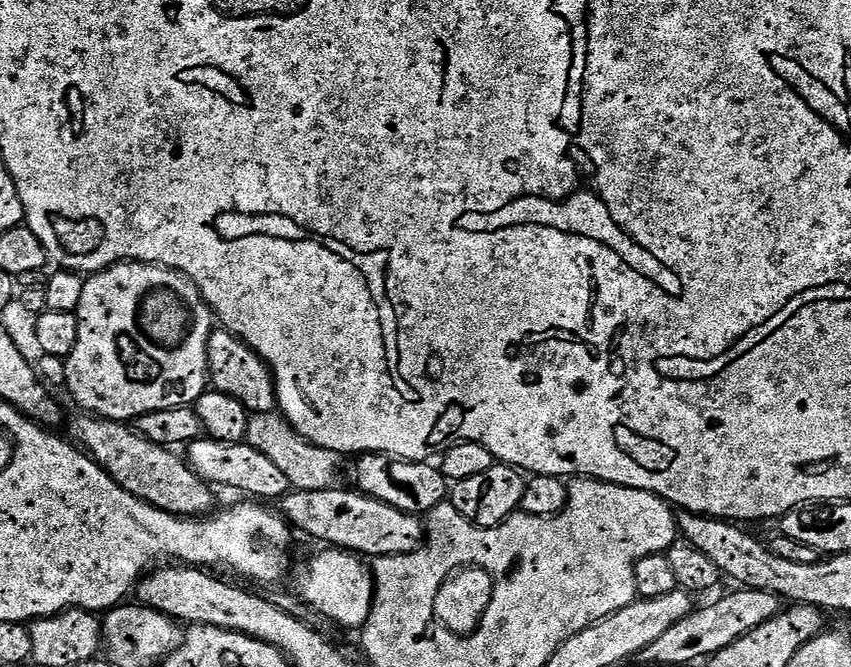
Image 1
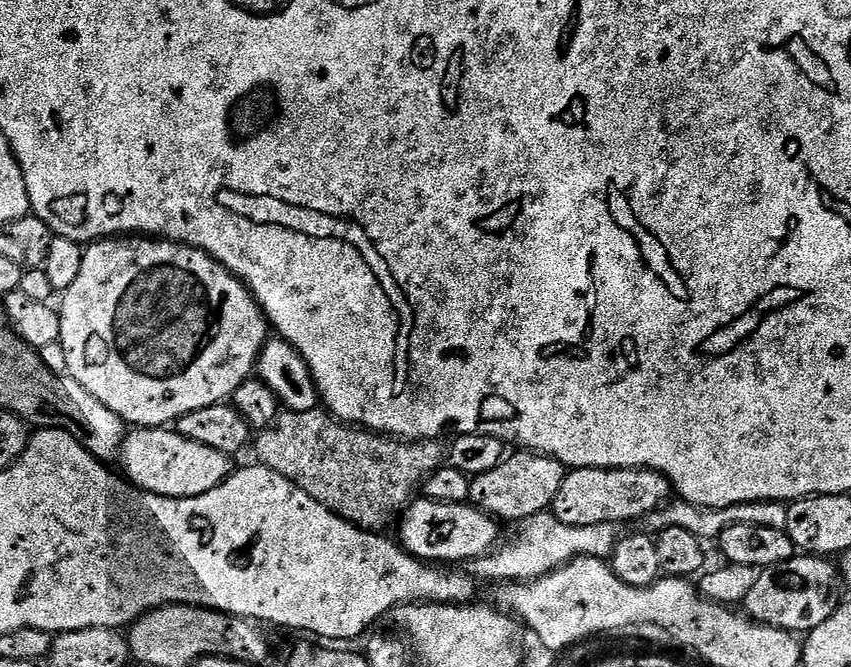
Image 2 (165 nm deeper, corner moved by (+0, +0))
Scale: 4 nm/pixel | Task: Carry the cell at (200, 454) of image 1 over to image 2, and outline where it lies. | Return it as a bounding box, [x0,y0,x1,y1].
[118,426,234,500]

